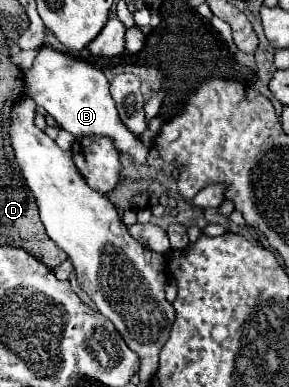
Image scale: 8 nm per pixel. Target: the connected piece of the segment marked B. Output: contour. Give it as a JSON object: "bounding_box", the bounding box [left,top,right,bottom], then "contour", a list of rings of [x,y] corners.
{"bounding_box":[25,47,149,167],"contour":[[[41,47],[35,63],[25,71],[25,81],[31,89],[31,97],[37,105],[41,105],[61,129],[69,131],[75,139],[91,137],[101,139],[107,137],[113,141],[121,155],[129,155],[135,167],[143,167],[149,161],[147,145],[135,137],[119,119],[115,101],[109,93],[109,81],[101,69],[79,61],[63,51],[55,51],[51,47]]]}

